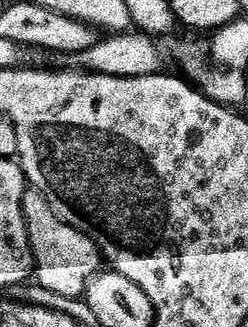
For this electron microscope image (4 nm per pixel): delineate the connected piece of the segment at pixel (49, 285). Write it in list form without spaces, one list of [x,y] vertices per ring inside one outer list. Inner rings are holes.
[[[41,192],[24,193],[25,224],[28,227],[29,246],[34,261],[34,280],[48,292],[64,300],[76,300],[85,295],[88,284],[102,270],[102,257],[95,242],[78,229],[72,228],[50,210],[48,197]]]

